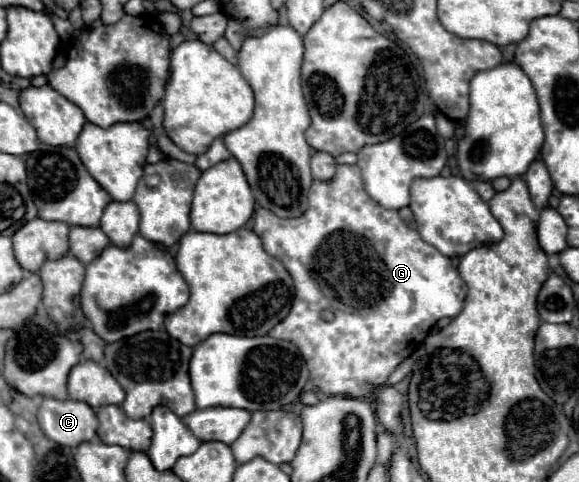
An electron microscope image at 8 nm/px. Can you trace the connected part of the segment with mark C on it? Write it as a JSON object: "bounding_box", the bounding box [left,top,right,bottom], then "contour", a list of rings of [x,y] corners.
{"bounding_box":[37,397,97,447],"contour":[[[43,397],[37,411],[37,423],[41,431],[55,443],[75,447],[83,441],[93,441],[97,437],[97,415],[87,403],[73,399],[59,401]]]}

